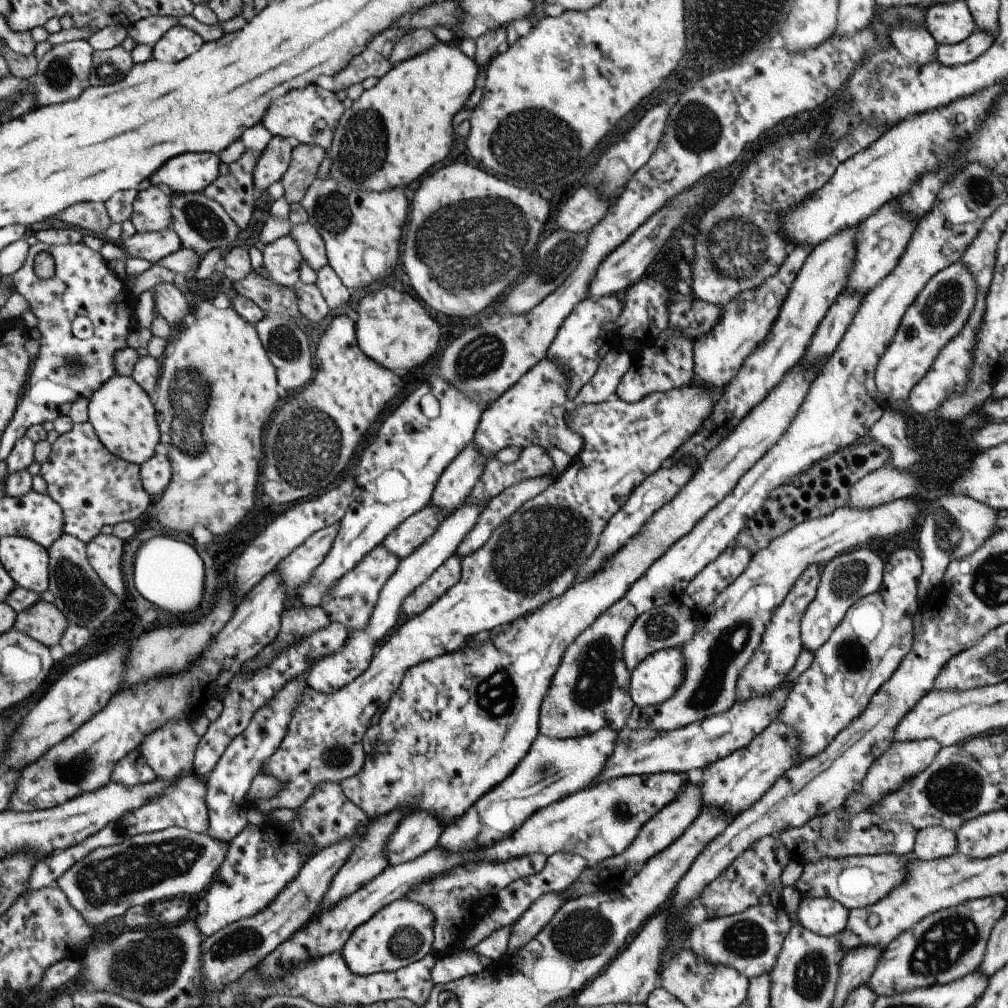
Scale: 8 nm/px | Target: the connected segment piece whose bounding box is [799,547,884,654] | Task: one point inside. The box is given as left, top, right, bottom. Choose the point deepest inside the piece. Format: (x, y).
(852, 575)

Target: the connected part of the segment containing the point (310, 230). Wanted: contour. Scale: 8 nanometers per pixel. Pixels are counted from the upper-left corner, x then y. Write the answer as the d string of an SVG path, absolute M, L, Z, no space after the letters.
M305 222L305 224L297 224L297 226L293 225L287 236L297 244L299 254L309 268L317 271L321 266L325 266L327 260L323 240L311 224Z

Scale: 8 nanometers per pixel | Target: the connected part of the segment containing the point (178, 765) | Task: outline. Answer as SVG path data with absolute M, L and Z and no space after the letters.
M188 713L177 722L169 723L168 727L153 730L141 740L138 754L153 770L156 778L175 781L179 776L192 772L192 760L198 742L198 737L190 727L191 715Z

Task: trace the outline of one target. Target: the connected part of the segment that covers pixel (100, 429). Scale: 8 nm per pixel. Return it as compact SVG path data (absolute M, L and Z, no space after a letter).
M113 374L88 399L88 422L105 449L129 463L142 464L154 456L159 434L152 398L129 377Z

